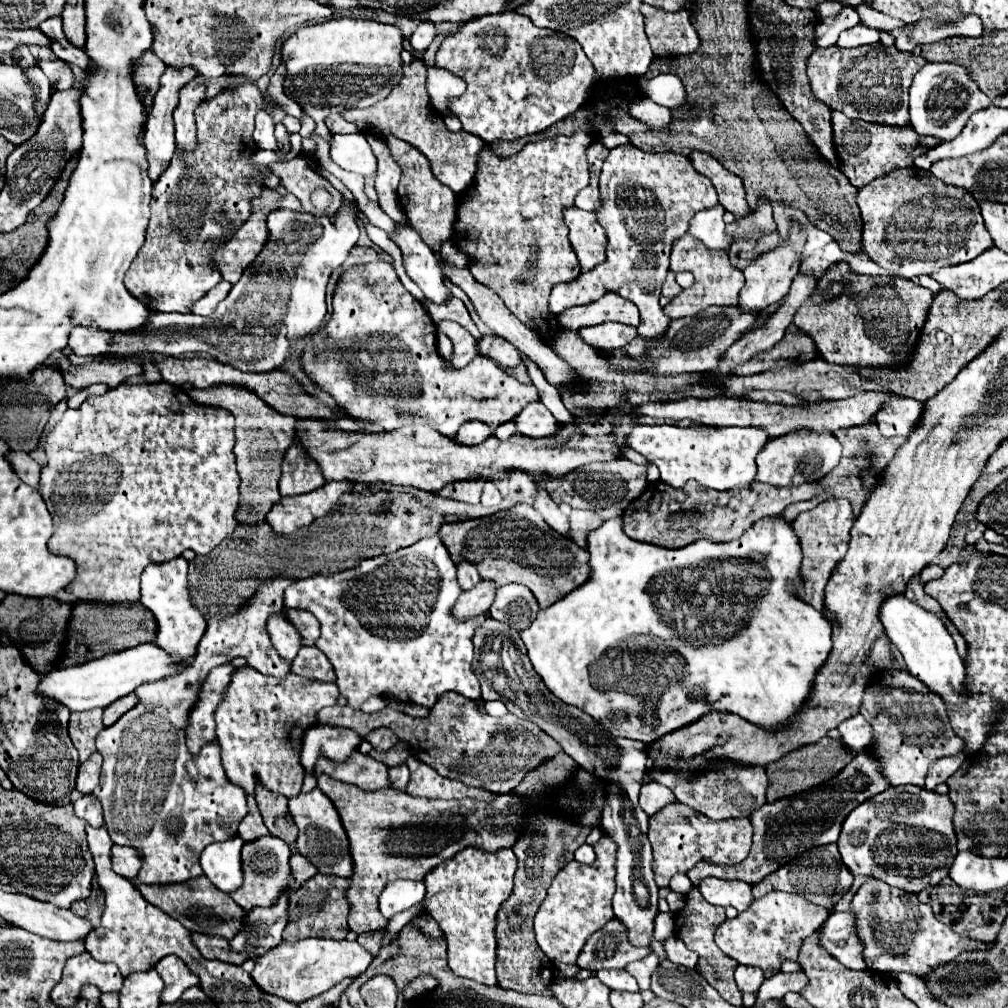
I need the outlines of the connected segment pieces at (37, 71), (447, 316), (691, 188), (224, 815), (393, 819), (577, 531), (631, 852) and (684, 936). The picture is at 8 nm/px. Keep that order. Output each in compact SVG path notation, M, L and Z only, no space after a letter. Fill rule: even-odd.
M35 64L35 66L29 66L29 68L21 68L25 72L25 78L29 80L29 86L35 90L35 112L37 112L37 120L43 118L43 112L49 104L49 96L53 94L53 88L51 88L51 82L49 78L45 76L45 72Z
M449 298L447 302L443 302L443 304L439 304L439 306L433 304L433 302L429 302L429 300L425 300L423 304L425 304L427 312L431 314L431 318L433 318L435 322L441 322L441 320L459 322L463 328L467 328L467 330L471 332L471 335L475 339L478 340L481 338L482 335L477 326L475 326L475 322L471 320L471 316L469 316L465 304L463 304L459 298Z
M629 144L609 152L599 178L599 190L603 196L603 206L597 210L597 214L607 234L607 260L595 266L591 272L577 276L573 284L557 284L549 296L549 312L557 316L569 306L587 304L591 300L597 300L605 292L617 292L637 304L637 308L641 310L641 324L637 328L639 336L645 336L645 340L653 340L653 336L665 336L665 328L669 328L671 318L663 314L659 298L661 284L665 282L669 270L669 248L673 240L677 240L677 236L683 236L687 232L687 224L695 212L717 206L717 192L707 176L699 174L693 168L687 156L675 152L643 152L641 148Z
M275 578L263 582L255 598L239 614L229 618L209 616L205 636L197 646L197 656L185 668L185 672L169 676L165 680L141 684L141 688L135 688L135 694L139 698L137 706L125 712L125 716L121 716L113 726L107 726L97 734L97 750L103 756L103 770L101 770L101 782L91 794L103 806L105 826L111 840L119 846L131 846L139 852L143 866L137 874L137 880L141 884L175 884L175 882L187 882L203 876L199 866L199 856L203 848L209 846L211 842L223 842L233 838L237 834L237 824L247 814L245 790L233 784L229 778L225 778L217 744L203 746L199 756L189 754L185 746L185 722L189 710L197 702L197 692L205 682L207 672L219 664L231 662L235 656L243 656L249 662L249 666L257 668L263 674L285 676L289 672L291 662L283 660L275 652L265 630L265 622L269 614L283 608L283 592L289 584L293 584L293 580L289 578Z
M325 774L317 776L317 788L335 804L345 834L349 838L349 852L353 860L353 876L349 876L349 888L345 898L349 900L349 928L357 934L379 930L387 926L387 920L379 914L379 894L387 882L397 878L423 880L423 876L437 864L453 858L467 844L477 844L473 834L481 828L519 830L519 808L523 806L511 794L499 794L493 804L473 800L429 800L413 798L397 790L365 792L353 784L337 782ZM435 830L435 832L417 832Z
M573 510L571 518L569 518L569 540L573 540L577 546L585 548L585 540L587 534L595 528L599 528L603 524L601 518L597 518L595 514L587 512L587 510Z
M487 620L477 628L473 644L475 644L473 672L479 678L483 700L503 700L509 712L517 714L519 718L533 720L543 732L547 732L553 740L557 740L561 748L585 772L597 772L597 776L605 776L605 780L609 780L611 784L609 800L605 800L603 804L601 830L607 836L611 836L611 840L617 844L617 860L615 860L617 892L613 898L613 912L627 926L631 944L647 946L653 934L659 888L653 880L653 868L651 868L653 854L651 854L651 844L647 840L649 816L637 802L639 788L643 784L647 768L645 742L611 736L609 732L605 732L605 728L601 728L601 724L597 724L597 720L585 716L585 712L581 712L579 708L561 704L561 700L557 700L545 688L541 676L537 676L537 672L533 670L519 632L509 628L507 624L497 620Z
M691 890L687 896L685 896L685 908L681 912L675 914L675 934L677 938L681 938L685 942L685 946L689 950L693 950L697 956L699 956L699 962L697 962L697 968L701 970L701 974L715 986L715 990L733 1006L743 1006L741 1004L741 992L737 990L735 986L735 980L733 980L733 972L737 968L737 962L729 956L725 956L715 940L713 940L713 934L715 934L715 928L725 920L725 908L717 908L717 906L709 906L703 896L699 894L699 890ZM715 974L719 976L719 980L715 980Z

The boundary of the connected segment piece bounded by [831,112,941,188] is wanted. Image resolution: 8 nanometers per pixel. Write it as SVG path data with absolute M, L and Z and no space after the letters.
M833 112L833 132L837 154L843 164L843 172L855 188L869 184L871 180L885 176L897 168L911 168L913 160L933 146L941 144L941 140L933 140L933 136L917 136L911 126L905 128L889 128L885 124L869 124L865 120L849 120L843 112Z

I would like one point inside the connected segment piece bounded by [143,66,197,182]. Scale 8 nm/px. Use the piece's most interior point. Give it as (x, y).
(159, 140)

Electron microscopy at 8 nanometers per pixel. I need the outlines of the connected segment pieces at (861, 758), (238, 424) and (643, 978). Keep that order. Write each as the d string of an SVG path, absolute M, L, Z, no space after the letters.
M859 752L837 776L833 776L833 780L819 784L817 788L799 792L797 796L787 796L757 808L757 812L753 812L751 816L751 824L755 828L753 846L749 856L739 866L733 864L729 868L721 868L721 864L709 864L703 860L701 864L693 866L687 876L695 884L707 876L745 880L751 884L763 880L769 872L775 872L779 866L787 864L787 858L793 858L795 848L837 842L845 816L871 796L887 790L889 786L889 780L885 780L885 776L881 776L881 768L877 768L877 760L873 760L873 752Z
M215 386L207 390L191 390L189 396L197 404L205 406L217 406L217 408L227 408L235 416L235 456L237 456L237 472L241 476L241 486L239 486L239 496L241 502L237 506L237 522L239 524L251 524L243 520L243 514L267 514L273 504L277 504L279 496L279 478L281 478L281 464L283 456L293 444L293 428L295 428L295 418L293 416L283 416L279 412L269 412L267 408L263 412L249 412L243 402L247 402L247 392L235 386Z
M649 954L647 958L629 964L625 970L639 982L641 990L647 990L649 988L649 978L651 978L653 970L657 968L657 964L659 964L659 958L655 954Z

